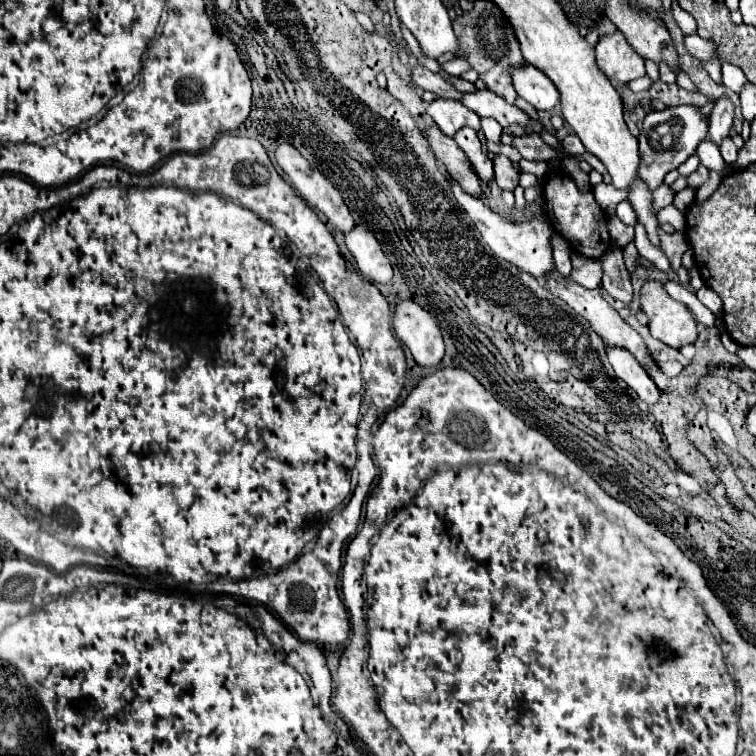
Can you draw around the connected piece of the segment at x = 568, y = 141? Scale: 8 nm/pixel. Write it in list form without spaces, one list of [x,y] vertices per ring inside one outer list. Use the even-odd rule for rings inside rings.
[[[575,134],[565,136],[565,138],[563,138],[563,142],[561,142],[561,146],[563,146],[563,150],[567,150],[569,154],[577,154],[577,156],[585,154],[585,146],[581,144],[579,136],[575,136]]]

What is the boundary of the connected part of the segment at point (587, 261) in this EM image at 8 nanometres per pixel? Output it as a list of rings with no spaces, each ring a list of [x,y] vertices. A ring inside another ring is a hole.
[[[575,252],[571,278],[577,280],[585,288],[599,288],[601,286],[601,262]]]

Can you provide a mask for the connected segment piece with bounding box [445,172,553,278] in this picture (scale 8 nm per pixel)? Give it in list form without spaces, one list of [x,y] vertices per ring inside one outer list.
[[[445,172],[445,178],[449,180],[449,186],[451,186],[451,192],[455,196],[455,200],[461,204],[461,208],[471,216],[471,220],[475,222],[477,230],[481,232],[483,240],[489,244],[489,248],[503,260],[515,264],[519,270],[523,272],[529,272],[533,274],[535,278],[543,278],[551,268],[553,268],[553,256],[551,256],[551,244],[549,244],[549,238],[553,234],[553,228],[547,220],[547,216],[543,212],[535,214],[531,220],[527,222],[517,222],[517,224],[511,224],[507,220],[503,220],[499,214],[495,214],[489,206],[485,206],[479,198],[467,194],[461,190],[461,186]]]

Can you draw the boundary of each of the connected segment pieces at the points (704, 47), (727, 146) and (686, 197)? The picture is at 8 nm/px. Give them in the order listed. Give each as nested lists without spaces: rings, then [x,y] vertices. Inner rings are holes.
[[[691,34],[691,36],[685,36],[685,48],[691,56],[699,58],[699,60],[717,60],[717,56],[713,56],[713,46],[699,38],[697,34]]]
[[[727,138],[725,142],[721,142],[719,148],[721,148],[721,156],[725,158],[727,164],[733,164],[737,160],[737,148],[735,148],[735,144],[733,144],[731,138]]]
[[[685,188],[685,190],[681,190],[681,192],[675,194],[675,202],[673,204],[681,212],[687,212],[687,208],[689,208],[689,204],[693,204],[693,200],[695,200],[695,190],[693,188]]]

